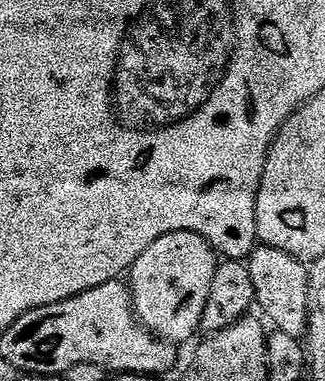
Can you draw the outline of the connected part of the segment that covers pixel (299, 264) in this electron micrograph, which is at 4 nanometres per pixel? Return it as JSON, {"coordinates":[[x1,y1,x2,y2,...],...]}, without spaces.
{"coordinates":[[258,244,247,258,251,287,255,287,255,305,265,312,264,320,273,329,284,331,286,335,304,338,309,329,309,271,306,262,287,255,270,245]]}

